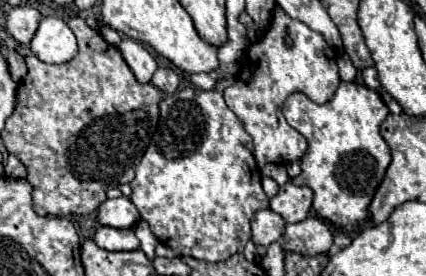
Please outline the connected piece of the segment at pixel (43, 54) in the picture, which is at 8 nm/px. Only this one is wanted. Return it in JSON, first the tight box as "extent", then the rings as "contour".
{"extent":[31,16,77,64],"contour":[[[49,16],[39,22],[37,34],[31,40],[31,50],[43,62],[61,64],[75,56],[77,38],[61,18]]]}

